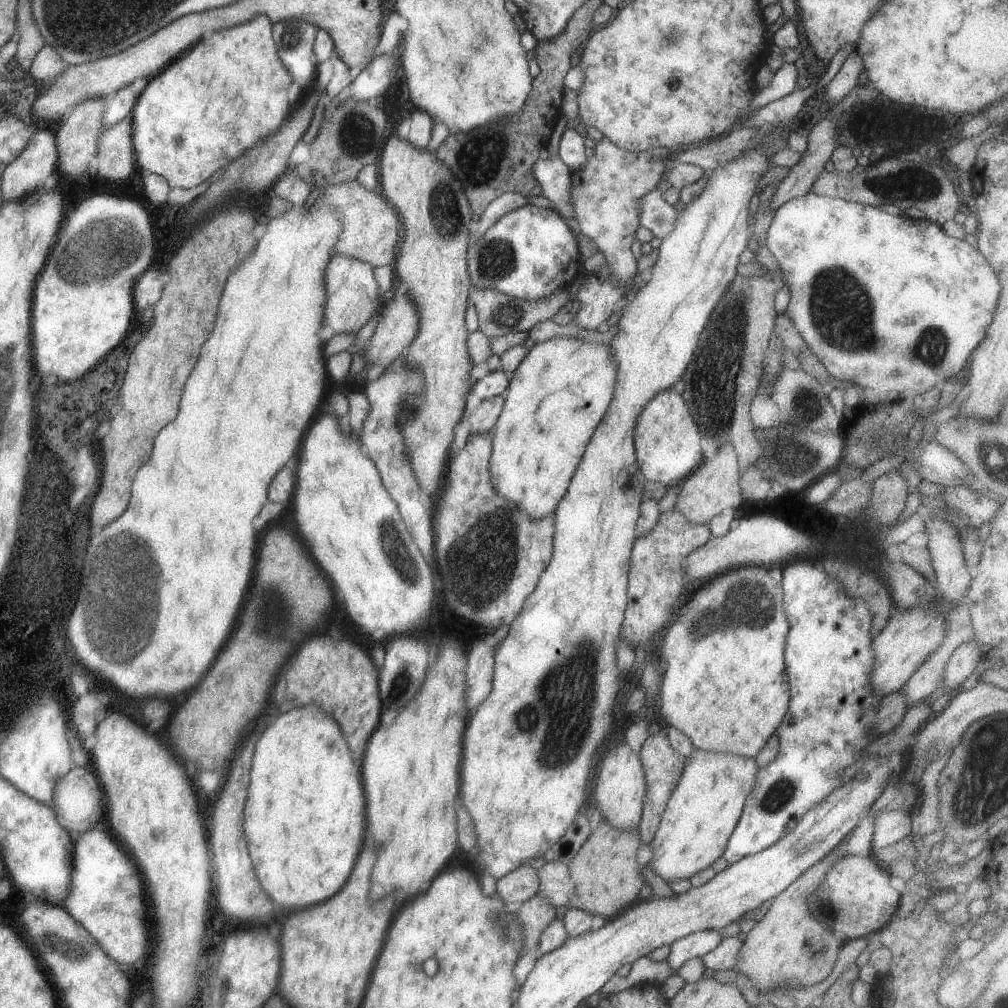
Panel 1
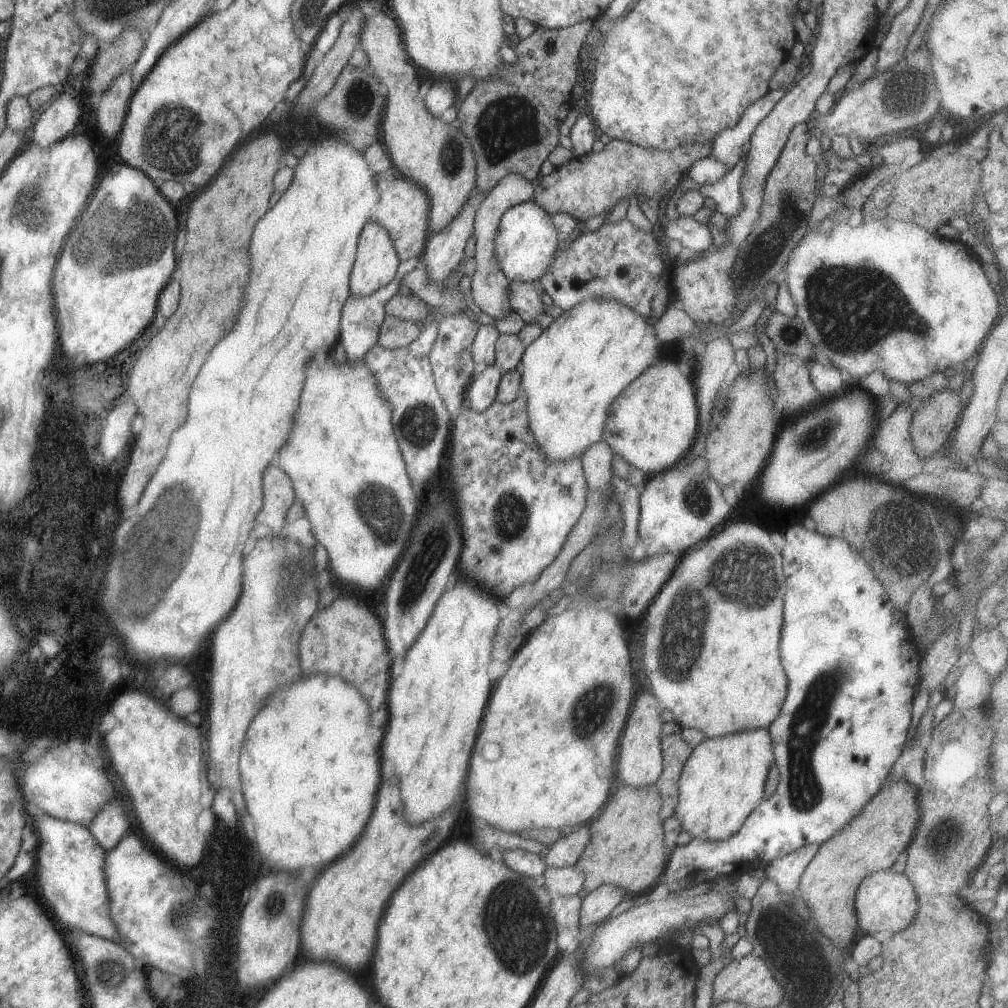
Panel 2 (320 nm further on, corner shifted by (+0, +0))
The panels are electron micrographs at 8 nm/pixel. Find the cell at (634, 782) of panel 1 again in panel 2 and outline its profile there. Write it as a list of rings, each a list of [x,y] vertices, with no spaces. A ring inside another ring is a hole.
[[[650,690],[643,691],[632,704],[630,716],[626,719],[624,730],[619,738],[620,753],[617,756],[616,770],[618,785],[645,787],[656,783],[663,771],[663,750],[661,747],[662,706]]]

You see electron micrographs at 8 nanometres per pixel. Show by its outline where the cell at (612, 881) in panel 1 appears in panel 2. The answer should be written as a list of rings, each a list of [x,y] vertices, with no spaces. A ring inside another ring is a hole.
[[[655,783],[640,788],[626,784],[615,787],[607,804],[590,820],[590,842],[575,864],[585,876],[583,887],[588,892],[605,884],[615,884],[632,898],[633,894],[652,888],[660,880],[667,863],[663,818],[658,813],[662,802]]]

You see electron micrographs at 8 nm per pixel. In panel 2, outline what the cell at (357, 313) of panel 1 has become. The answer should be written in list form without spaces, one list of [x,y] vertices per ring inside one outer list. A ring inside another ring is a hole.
[[[368,221],[361,230],[358,239],[357,255],[349,278],[349,289],[352,295],[366,296],[385,287],[394,280],[400,266],[400,257],[387,230],[374,221]]]

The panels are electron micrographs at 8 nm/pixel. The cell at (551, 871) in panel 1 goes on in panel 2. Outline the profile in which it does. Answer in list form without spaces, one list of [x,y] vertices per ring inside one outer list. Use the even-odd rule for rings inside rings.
[[[582,824],[581,827],[567,831],[566,835],[549,846],[548,854],[544,858],[545,863],[552,868],[575,865],[590,839],[589,824]]]

